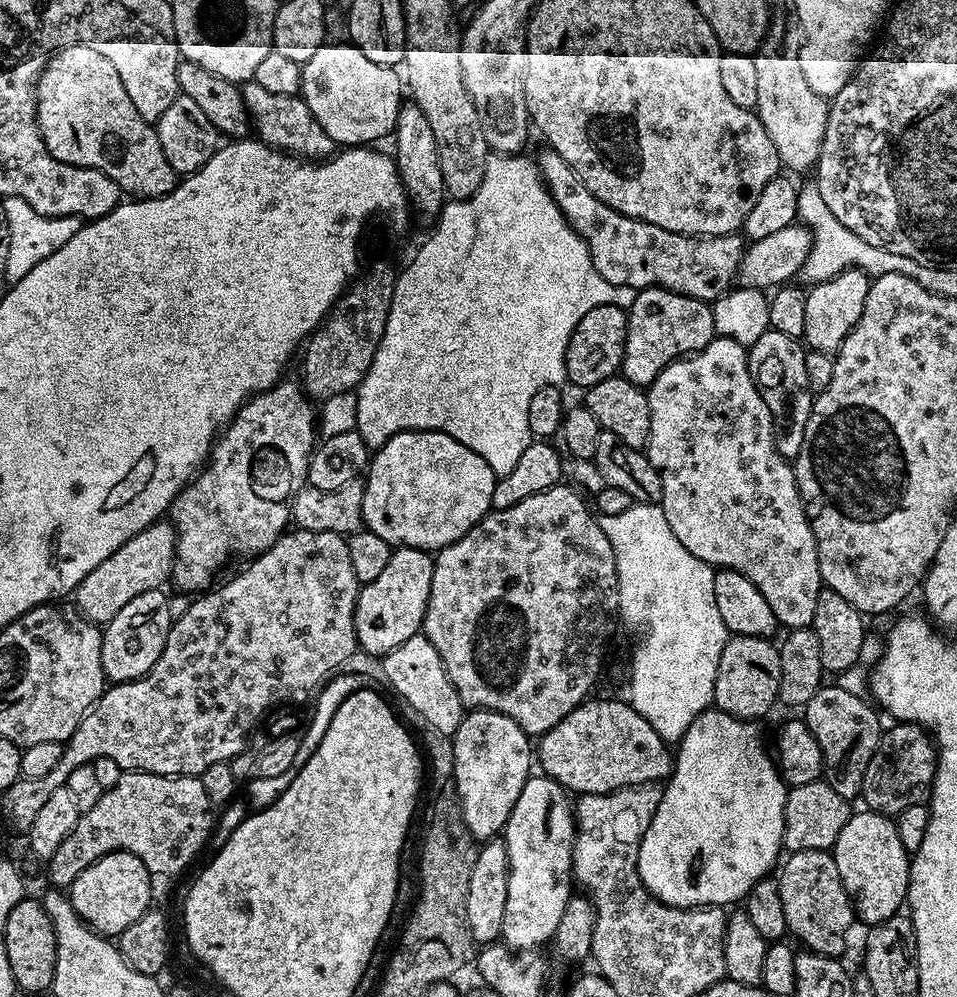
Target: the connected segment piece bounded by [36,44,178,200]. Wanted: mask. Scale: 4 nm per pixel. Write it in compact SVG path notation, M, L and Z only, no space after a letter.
M75 44L53 52L44 65L44 73L36 83L36 126L40 131L40 141L46 150L58 162L66 162L79 168L97 168L102 174L109 176L120 188L121 193L141 200L153 200L173 192L178 183L178 174L166 162L166 154L162 154L162 142L158 142L155 127L130 102L130 94L126 86L122 86L122 78L118 70L114 70L114 62L108 61L98 50L90 50L85 44Z

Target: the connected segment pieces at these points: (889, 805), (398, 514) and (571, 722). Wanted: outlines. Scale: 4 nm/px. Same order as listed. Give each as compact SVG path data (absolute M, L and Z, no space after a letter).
M896 722L891 726L880 733L878 750L874 750L874 758L866 766L866 778L862 778L860 796L865 809L894 818L910 806L929 803L936 777L936 742L929 729L920 724Z
M396 432L381 448L377 448L371 453L366 475L363 477L364 497L362 498L362 506L360 507L363 527L367 531L378 534L378 538L386 538L386 542L396 548L420 548L424 552L435 554L440 549L458 542L458 538L466 535L492 508L494 486L497 479L494 470L486 462L486 458L474 454L474 450L470 450L470 446L462 446L462 442L450 438L450 434L446 434L445 432Z
M589 698L584 703L578 705L554 730L550 730L538 740L538 764L542 767L543 775L557 780L569 793L585 796L586 794L606 794L619 788L630 788L633 784L656 784L667 781L672 775L672 765L674 763L673 753L669 745L634 710L631 703L620 700L595 700Z

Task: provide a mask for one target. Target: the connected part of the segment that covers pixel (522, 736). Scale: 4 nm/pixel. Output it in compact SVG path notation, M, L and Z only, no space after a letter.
M472 710L465 715L462 726L458 726L455 736L452 737L452 745L454 746L452 780L456 793L460 795L460 809L464 815L464 825L477 841L487 842L499 837L514 810L514 802L518 802L518 794L522 794L522 786L526 786L529 775L533 771L533 741L520 729L518 722L514 722L514 718L497 712Z

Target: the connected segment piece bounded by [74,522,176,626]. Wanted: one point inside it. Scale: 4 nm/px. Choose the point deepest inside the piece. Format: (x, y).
(145, 563)

